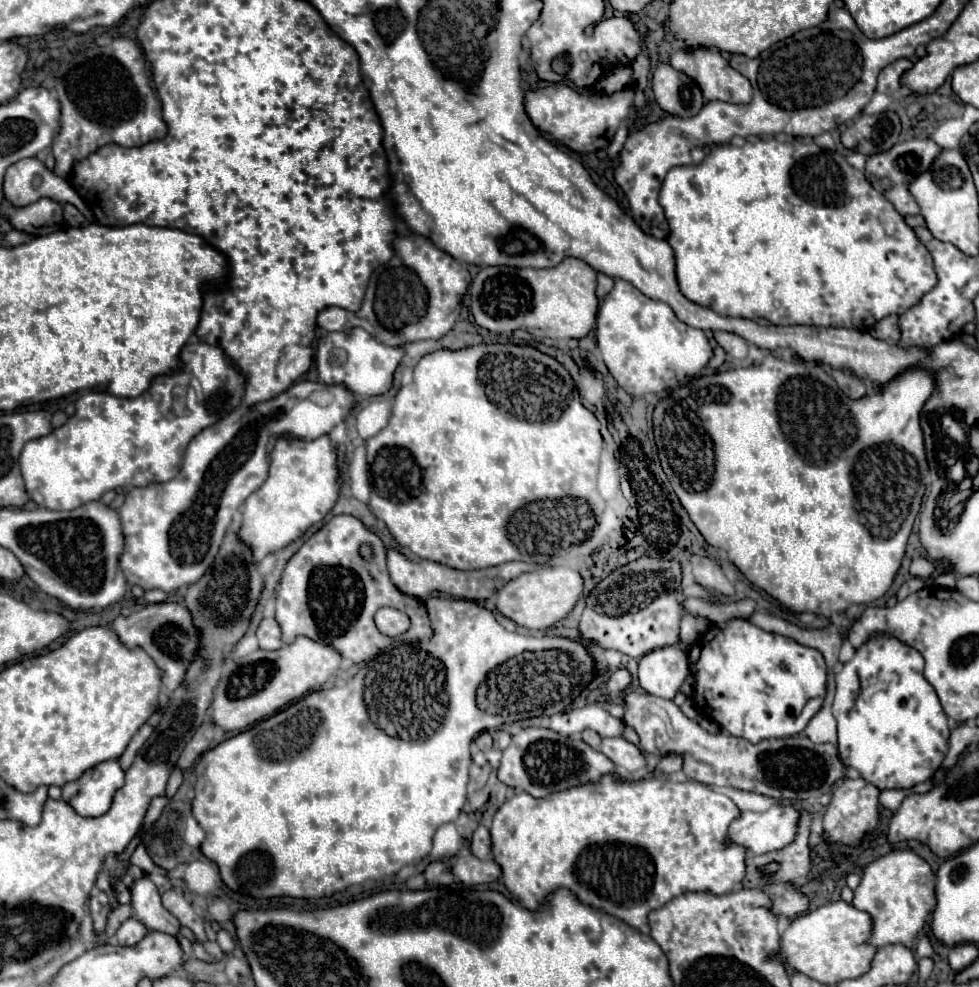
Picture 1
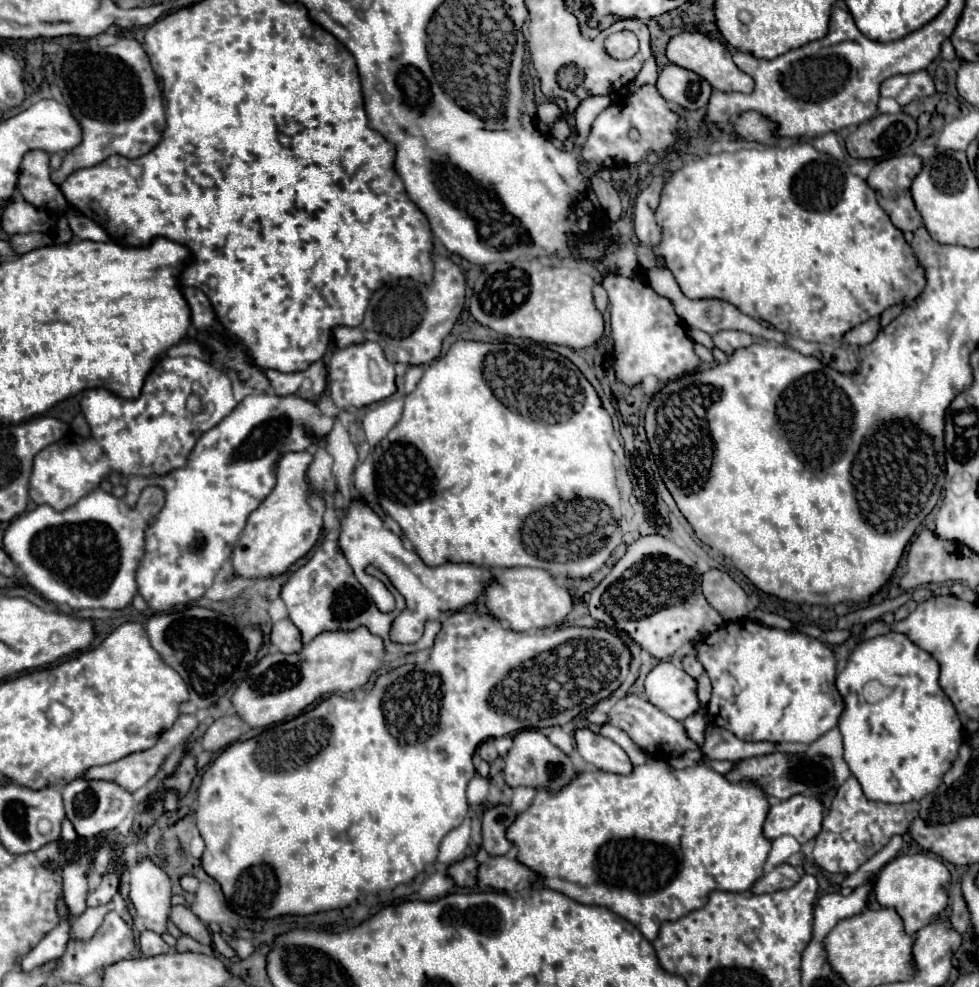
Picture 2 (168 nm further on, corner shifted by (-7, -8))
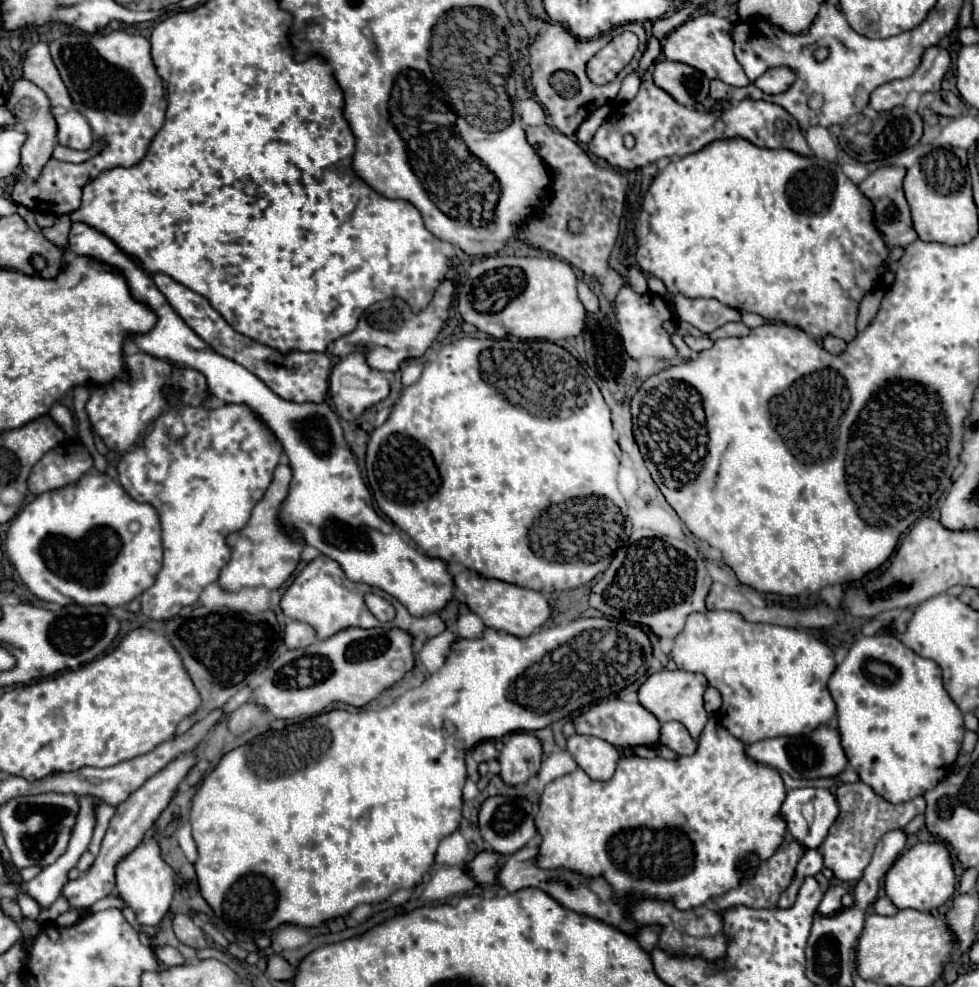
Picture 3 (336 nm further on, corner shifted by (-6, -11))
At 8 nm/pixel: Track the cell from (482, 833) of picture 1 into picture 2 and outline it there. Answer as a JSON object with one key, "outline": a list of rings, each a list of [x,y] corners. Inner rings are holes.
{"outline":[[[498,804],[484,812],[482,838],[484,838],[484,848],[490,856],[508,854],[508,850],[512,848],[512,842],[506,838],[504,822],[514,822],[514,820],[516,820],[516,812],[512,812],[512,808],[506,804]]]}

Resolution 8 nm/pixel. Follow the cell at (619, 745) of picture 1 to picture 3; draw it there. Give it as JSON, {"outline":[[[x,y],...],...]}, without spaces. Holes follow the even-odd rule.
{"outline":[[[571,735],[567,739],[567,749],[575,753],[577,765],[595,781],[607,781],[613,777],[619,753],[603,739],[589,735]]]}

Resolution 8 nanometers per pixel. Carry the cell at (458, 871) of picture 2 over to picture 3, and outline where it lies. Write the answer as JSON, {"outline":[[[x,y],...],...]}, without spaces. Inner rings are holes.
{"outline":[[[481,851],[471,863],[467,863],[467,871],[471,873],[477,885],[487,885],[495,881],[501,861],[503,861],[501,855],[495,855],[493,851]]]}

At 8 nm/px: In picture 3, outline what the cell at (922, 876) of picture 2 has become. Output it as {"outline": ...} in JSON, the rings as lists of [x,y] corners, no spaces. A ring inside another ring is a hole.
{"outline":[[[915,843],[909,851],[901,853],[885,875],[885,893],[897,909],[933,911],[955,891],[955,873],[949,851],[941,843]]]}

